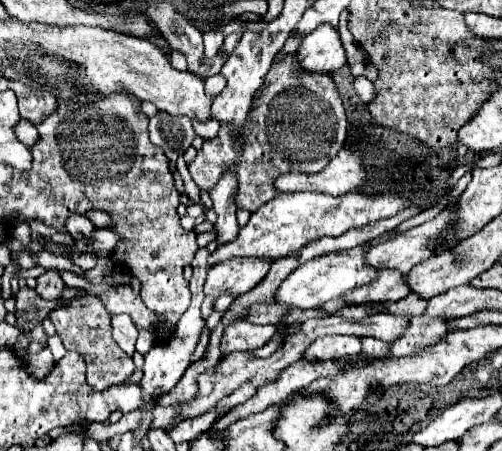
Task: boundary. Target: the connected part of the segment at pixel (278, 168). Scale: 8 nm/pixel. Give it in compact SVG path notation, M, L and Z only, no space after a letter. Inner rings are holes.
M296 52L272 62L262 88L254 94L254 108L250 110L246 124L242 124L238 138L234 136L230 124L220 122L218 136L204 140L198 156L188 164L192 180L202 192L210 192L226 168L234 164L238 180L234 202L238 208L254 212L274 196L282 194L274 188L278 176L286 172L316 174L324 170L344 146L348 120L334 80L330 76L306 76L306 72L298 72L294 56ZM236 144L240 148L236 148Z

